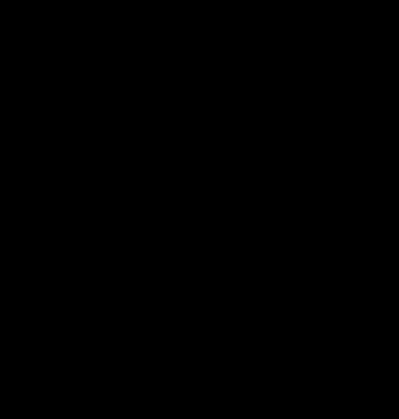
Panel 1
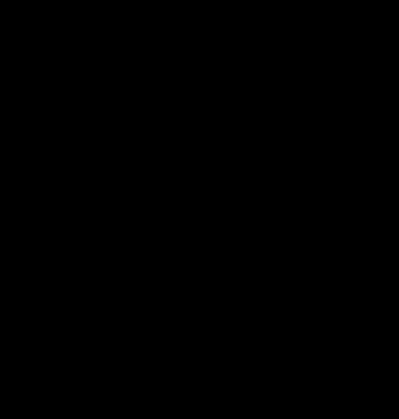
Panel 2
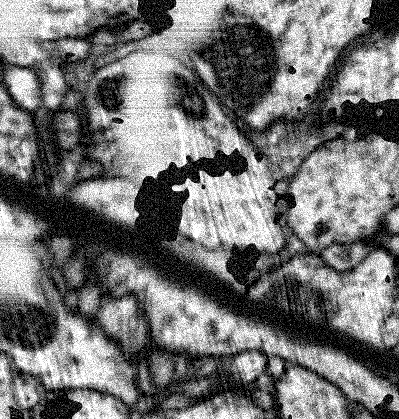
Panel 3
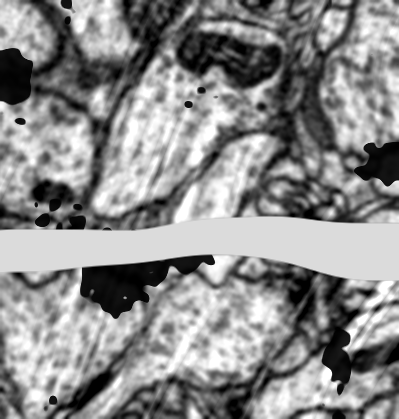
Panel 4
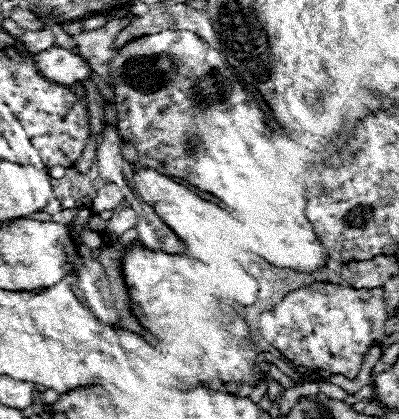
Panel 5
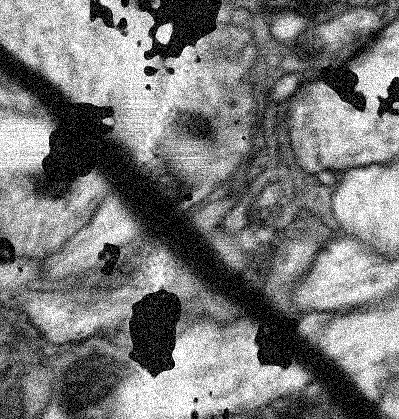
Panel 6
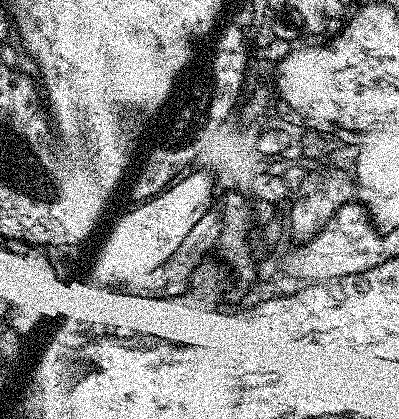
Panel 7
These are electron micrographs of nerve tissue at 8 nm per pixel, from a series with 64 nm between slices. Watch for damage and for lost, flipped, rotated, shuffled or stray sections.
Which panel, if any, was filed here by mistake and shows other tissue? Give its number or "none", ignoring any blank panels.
none

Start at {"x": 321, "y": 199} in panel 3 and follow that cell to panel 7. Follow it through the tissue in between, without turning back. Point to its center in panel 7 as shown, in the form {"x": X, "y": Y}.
{"x": 0, "y": 169}

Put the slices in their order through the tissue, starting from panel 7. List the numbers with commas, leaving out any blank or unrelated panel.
7, 6, 5, 4, 3

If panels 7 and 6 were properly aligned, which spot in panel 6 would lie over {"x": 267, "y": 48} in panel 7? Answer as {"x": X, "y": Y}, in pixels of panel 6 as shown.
{"x": 273, "y": 89}

